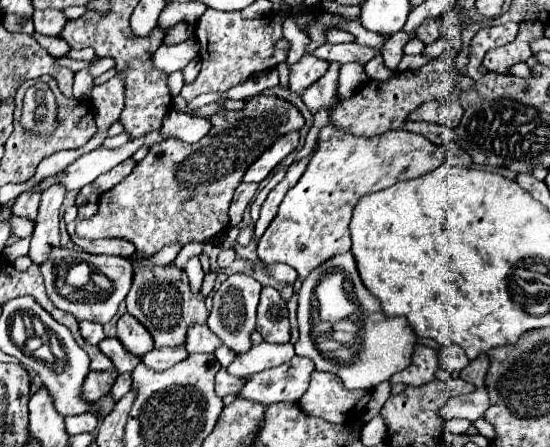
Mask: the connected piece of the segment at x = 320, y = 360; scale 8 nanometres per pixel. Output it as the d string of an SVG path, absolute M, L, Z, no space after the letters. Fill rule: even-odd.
M351 252L337 254L335 258L329 258L323 266L317 266L305 280L299 290L299 342L295 344L297 356L307 356L313 360L317 370L331 372L343 380L343 386L347 390L371 390L377 384L389 380L395 372L405 370L411 364L413 348L417 346L417 336L411 330L407 318L389 318L381 310L381 302L363 286L355 258ZM327 270L341 270L345 272L355 288L355 302L361 310L361 324L359 330L353 330L353 334L333 334L333 326L329 322L321 322L315 308L315 286L319 284L319 272Z

